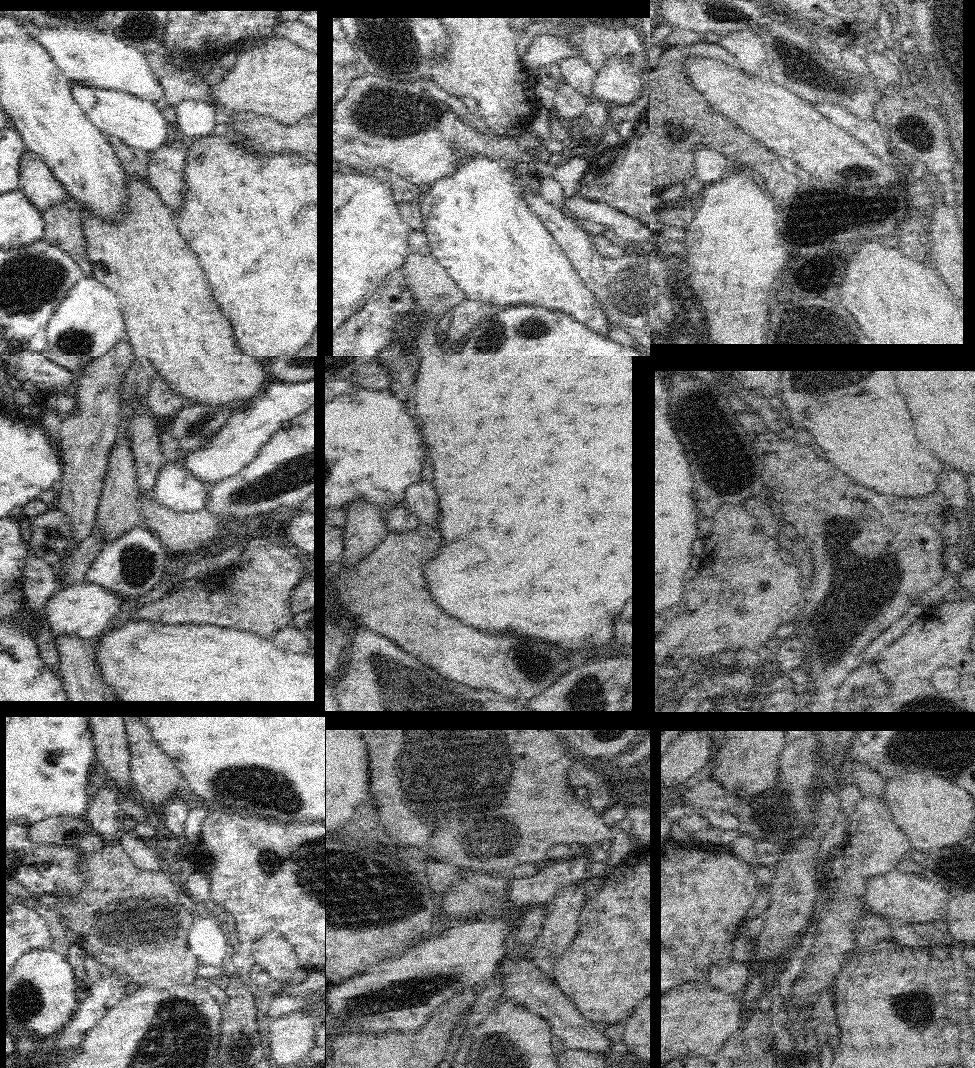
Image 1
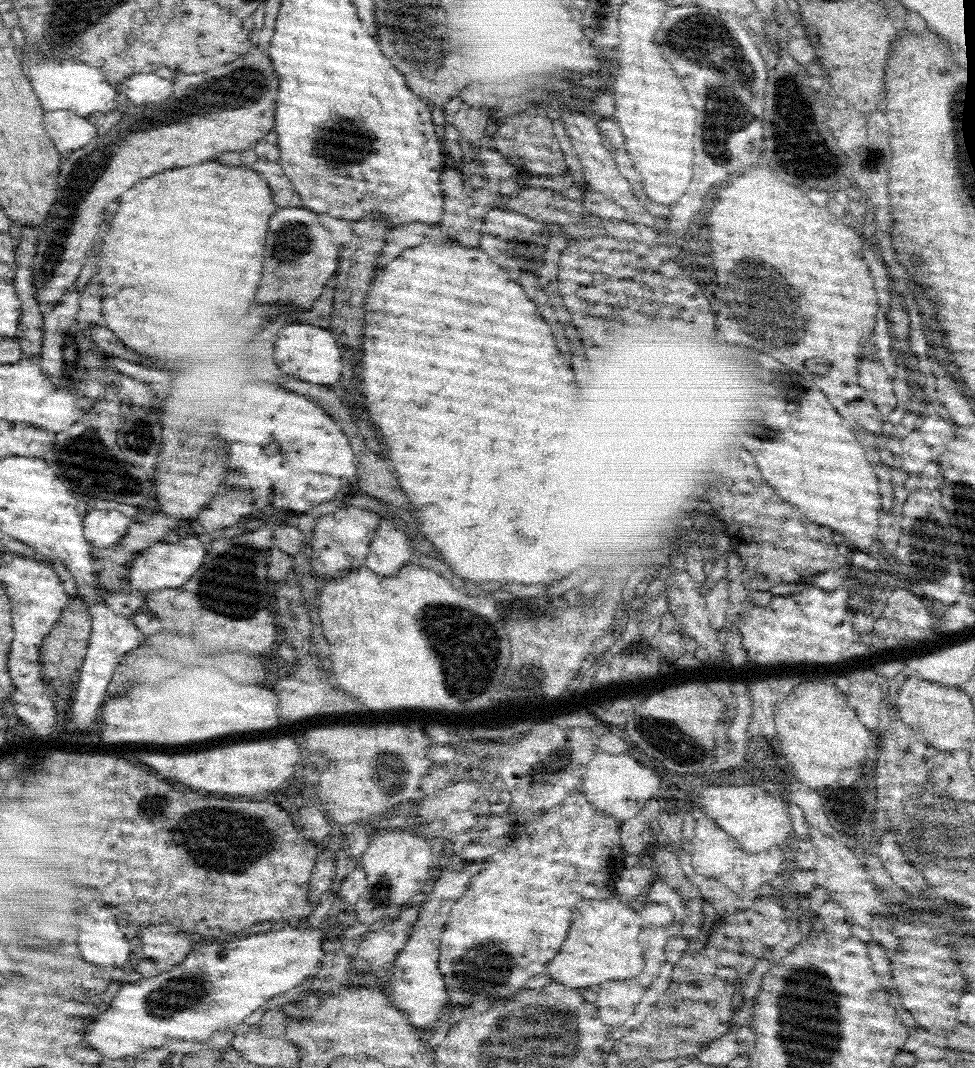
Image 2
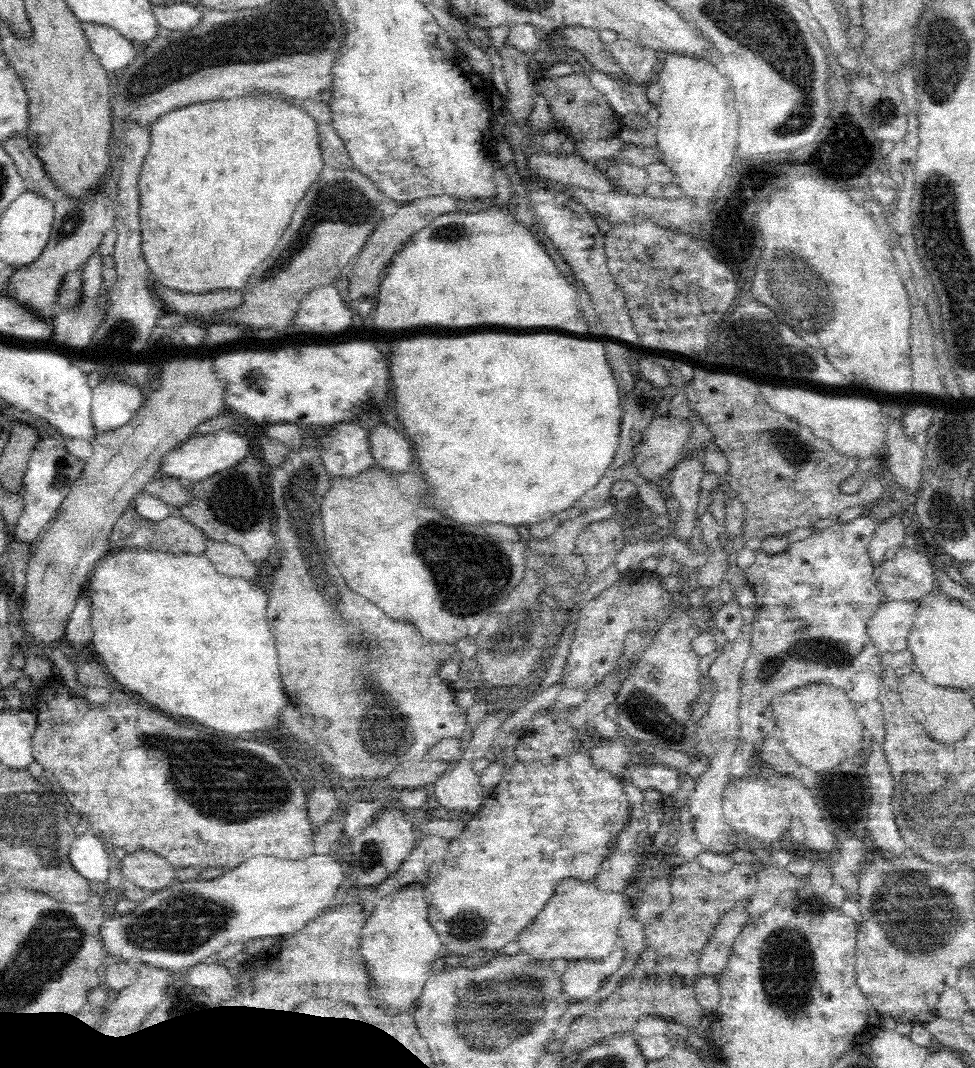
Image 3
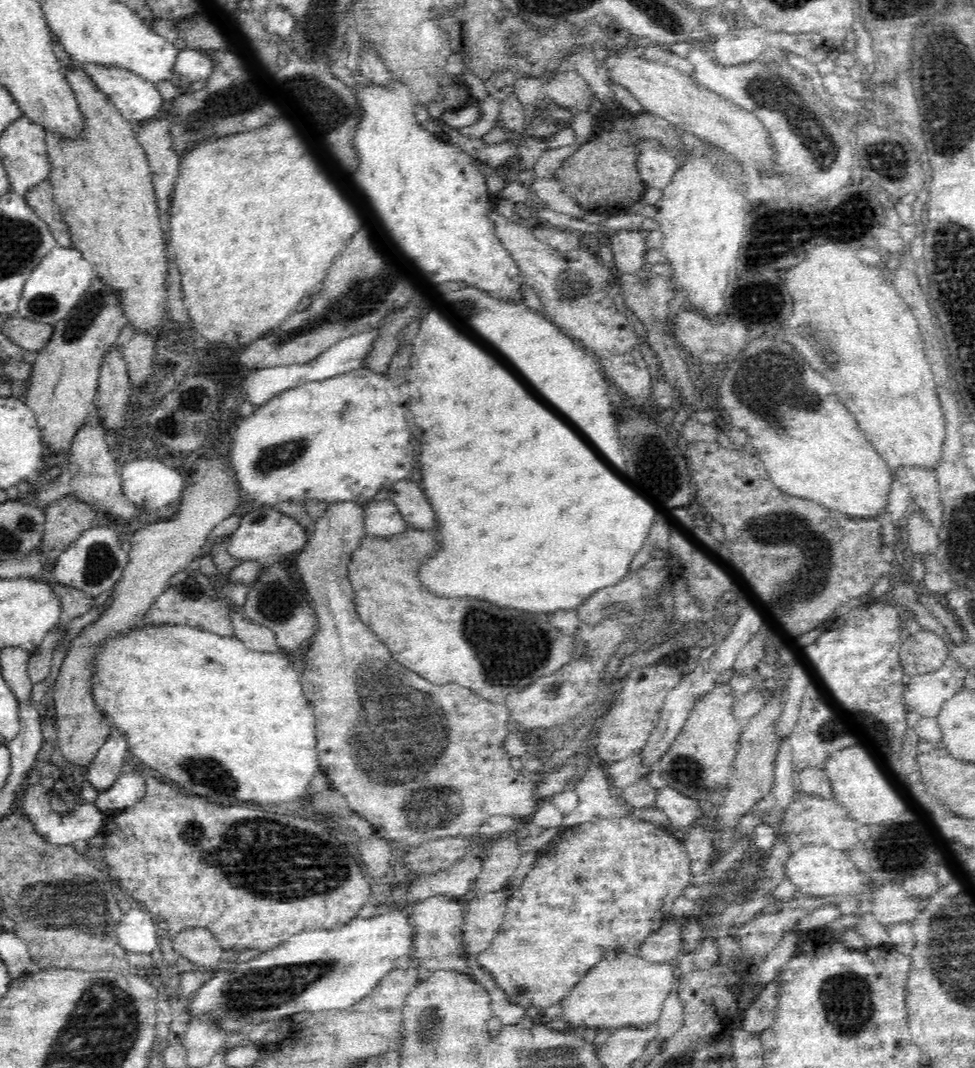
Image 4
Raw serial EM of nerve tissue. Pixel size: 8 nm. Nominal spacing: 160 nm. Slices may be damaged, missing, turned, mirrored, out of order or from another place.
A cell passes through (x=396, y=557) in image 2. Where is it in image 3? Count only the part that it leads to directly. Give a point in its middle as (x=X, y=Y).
(x=390, y=449)

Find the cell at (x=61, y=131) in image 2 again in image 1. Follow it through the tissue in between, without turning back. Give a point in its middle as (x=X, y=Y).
(x=138, y=121)

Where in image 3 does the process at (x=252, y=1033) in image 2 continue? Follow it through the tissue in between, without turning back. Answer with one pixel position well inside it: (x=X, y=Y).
(x=214, y=980)

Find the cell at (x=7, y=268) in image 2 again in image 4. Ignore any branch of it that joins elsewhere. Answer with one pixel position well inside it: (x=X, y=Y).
(x=41, y=198)

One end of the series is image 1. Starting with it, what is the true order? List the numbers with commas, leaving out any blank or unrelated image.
1, 4, 3, 2

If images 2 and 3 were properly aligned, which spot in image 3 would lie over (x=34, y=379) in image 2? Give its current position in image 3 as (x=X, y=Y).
(x=61, y=309)

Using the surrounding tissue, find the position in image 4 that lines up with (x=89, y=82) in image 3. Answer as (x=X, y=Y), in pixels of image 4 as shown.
(x=121, y=143)

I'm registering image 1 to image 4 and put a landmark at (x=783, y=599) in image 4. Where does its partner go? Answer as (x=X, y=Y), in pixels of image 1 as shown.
(x=861, y=591)

